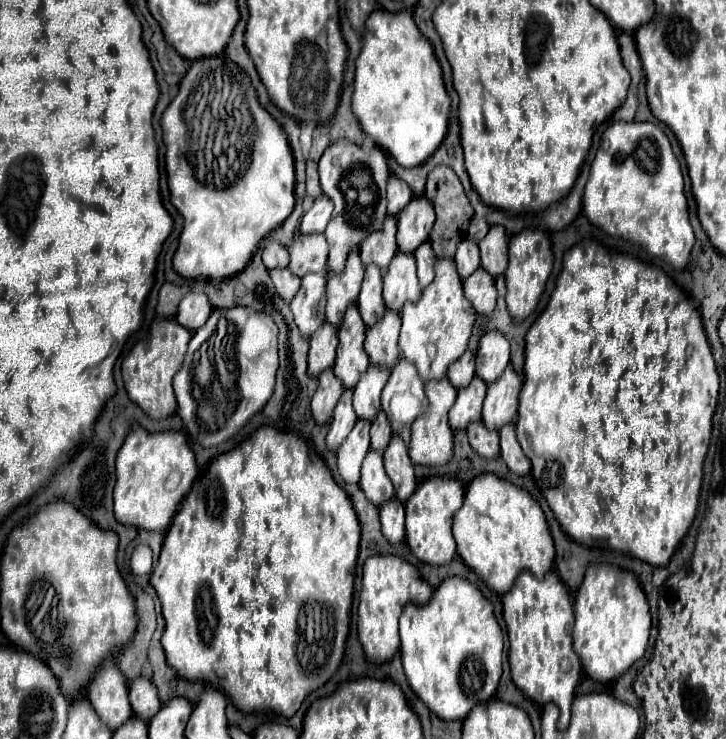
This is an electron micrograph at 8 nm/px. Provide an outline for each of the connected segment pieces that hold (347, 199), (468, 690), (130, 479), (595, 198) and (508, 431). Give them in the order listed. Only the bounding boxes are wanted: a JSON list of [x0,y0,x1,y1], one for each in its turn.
[[318,139,390,271],[400,577,502,721],[114,425,196,531],[582,123,694,269],[500,423,530,475]]

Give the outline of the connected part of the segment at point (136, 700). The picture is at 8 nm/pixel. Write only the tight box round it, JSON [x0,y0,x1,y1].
[128,675,162,721]

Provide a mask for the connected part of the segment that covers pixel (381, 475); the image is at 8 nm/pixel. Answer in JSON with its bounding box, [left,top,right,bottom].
[360,449,394,505]

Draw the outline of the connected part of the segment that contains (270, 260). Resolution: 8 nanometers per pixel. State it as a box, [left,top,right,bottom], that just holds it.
[262,243,288,269]

